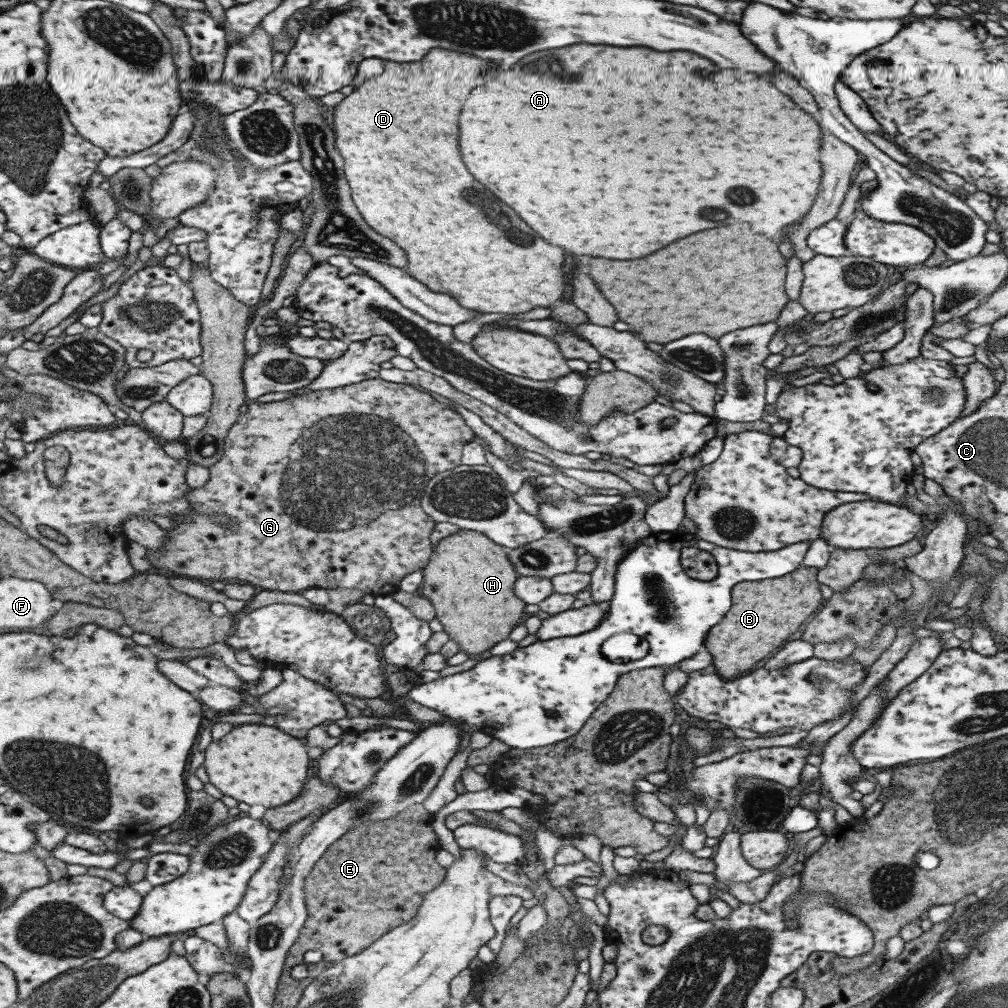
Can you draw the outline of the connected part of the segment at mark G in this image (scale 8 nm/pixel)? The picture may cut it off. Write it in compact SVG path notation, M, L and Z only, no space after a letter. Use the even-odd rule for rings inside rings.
M372 379L372 380L363 380L362 382L356 384L349 384L348 386L341 386L337 388L328 388L321 389L317 391L309 391L307 394L300 394L300 396L290 396L285 400L279 400L279 402L256 402L253 401L247 408L247 412L245 414L240 414L237 418L237 421L233 422L233 426L229 428L227 436L225 436L225 440L223 442L223 449L221 458L217 460L217 462L213 463L211 467L208 468L208 480L203 487L199 488L189 488L187 491L187 504L189 504L189 509L187 509L187 513L177 514L174 517L174 527L171 527L166 530L165 543L163 543L163 547L157 549L149 549L149 562L151 562L152 572L162 573L169 577L186 577L190 579L194 579L201 582L208 582L211 580L229 580L229 578L235 578L235 580L245 580L245 582L249 582L251 585L254 585L256 588L262 590L267 589L268 591L276 590L279 592L301 592L305 589L310 588L322 588L322 589L334 589L334 588L350 588L357 589L364 592L364 594L375 595L387 595L392 594L395 590L398 590L399 580L405 576L408 572L413 572L415 570L423 569L429 557L431 556L433 545L429 542L429 535L431 534L431 530L433 530L433 526L435 523L427 513L420 506L420 493L423 488L427 485L427 482L435 477L437 474L441 472L445 472L447 470L456 468L460 466L460 458L463 446L465 444L471 442L471 438L473 438L474 434L471 431L465 421L461 419L461 416L457 414L454 410L451 410L449 407L444 406L443 404L439 404L435 398L431 398L429 394L426 392L419 391L410 385L386 382L382 379ZM215 514L223 514L223 516L227 516L227 518L231 518L235 525L215 525L215 521L211 521L211 516L215 516Z

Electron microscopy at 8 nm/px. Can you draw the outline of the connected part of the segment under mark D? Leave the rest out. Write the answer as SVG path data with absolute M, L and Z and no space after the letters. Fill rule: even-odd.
M429 48L429 52L421 60L405 63L383 60L383 74L365 79L358 88L334 106L332 114L334 147L342 158L343 176L350 188L350 197L357 212L377 234L389 238L397 247L403 249L405 259L407 259L404 270L409 276L423 283L431 292L445 293L453 297L457 304L463 308L481 313L485 312L485 314L491 314L491 312L495 312L495 314L523 314L523 312L529 312L533 308L551 308L555 302L559 302L563 298L565 288L567 288L567 272L563 270L565 256L563 256L561 248L555 248L555 246L549 246L547 242L543 242L535 232L531 232L515 216L515 212L511 208L501 204L481 184L477 184L477 180L473 180L473 176L465 170L465 166L461 162L461 156L457 150L457 134L459 134L457 118L459 118L461 106L473 88L485 84L493 76L495 76L495 70L489 62L477 60L473 56L457 54L457 52L447 52L443 48ZM511 218L515 220L513 226L507 224L507 222L511 222ZM519 236L525 236L527 242L517 240Z

